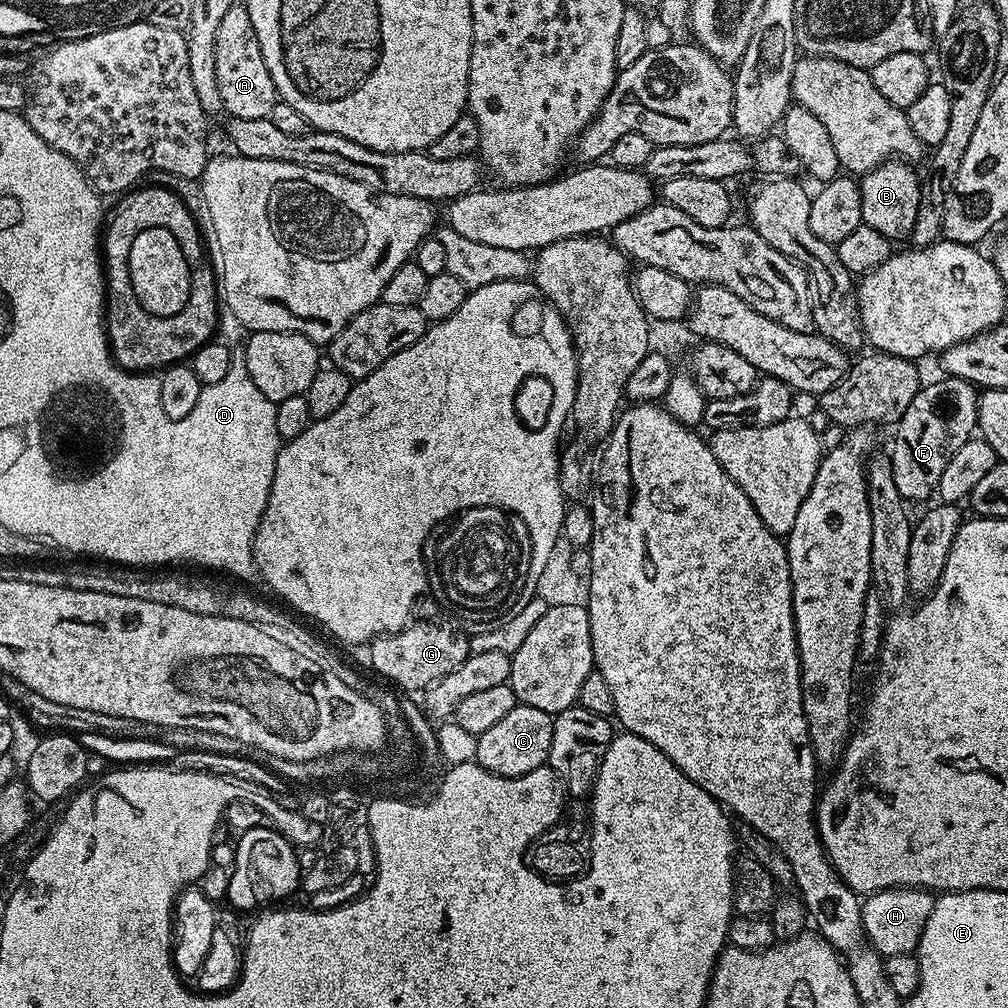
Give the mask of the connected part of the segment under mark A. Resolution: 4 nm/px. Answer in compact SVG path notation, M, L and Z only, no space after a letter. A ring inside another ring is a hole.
M243 3L232 4L218 25L214 66L224 112L229 117L271 117L272 108L278 102L276 87L270 78L270 70L266 70L262 46L258 46L258 34L254 34L254 22L250 22L250 14Z

